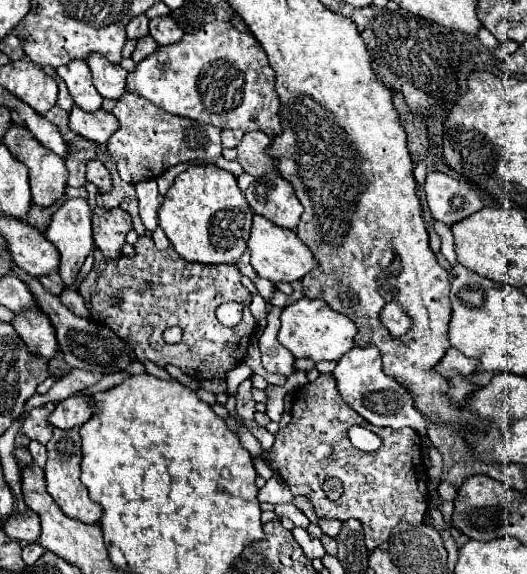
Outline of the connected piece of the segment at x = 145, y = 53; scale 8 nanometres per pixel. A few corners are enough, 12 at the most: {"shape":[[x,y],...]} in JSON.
{"shape":[[151,35],[141,37],[131,59],[149,57],[159,45]]}

